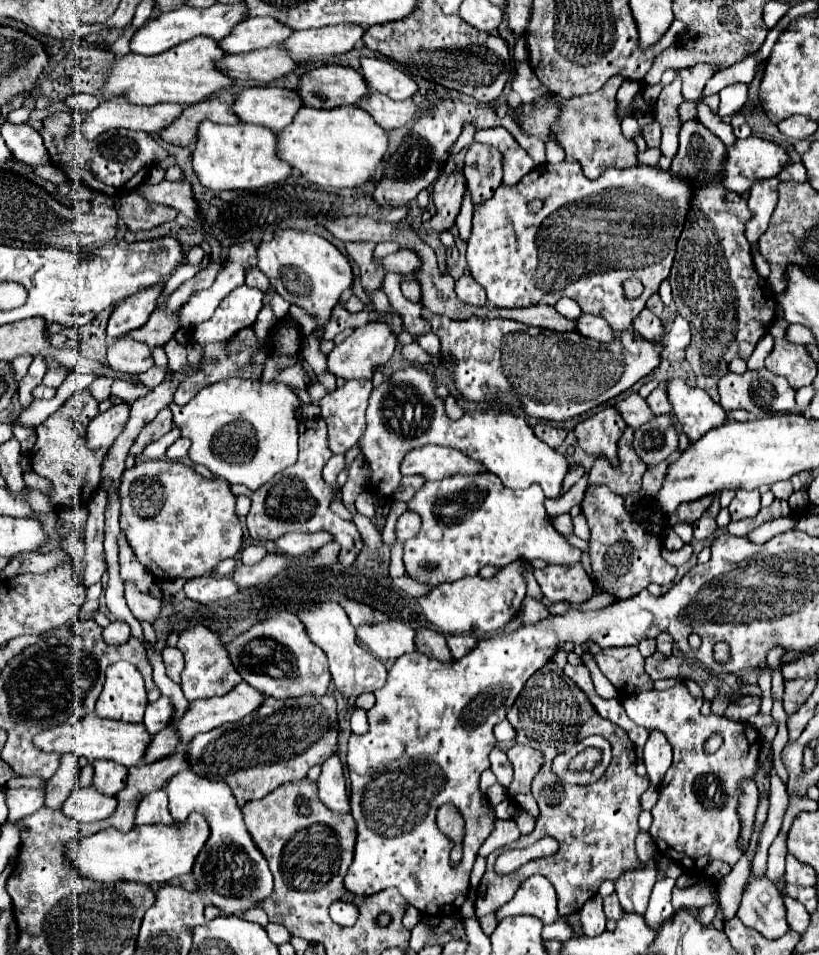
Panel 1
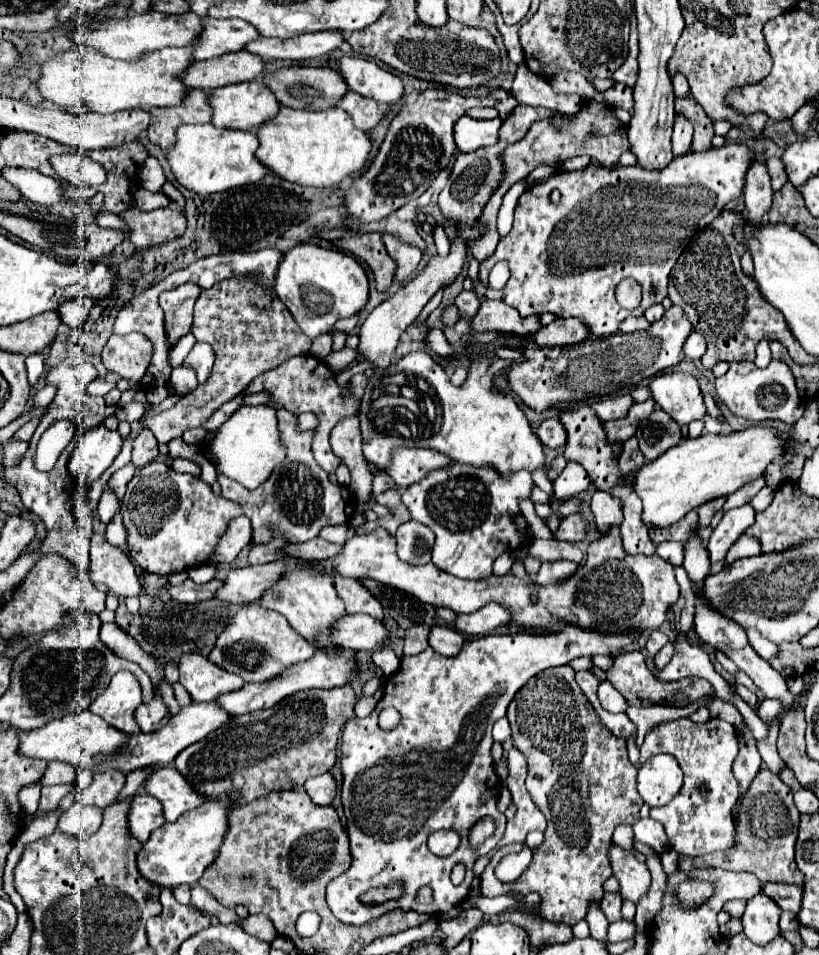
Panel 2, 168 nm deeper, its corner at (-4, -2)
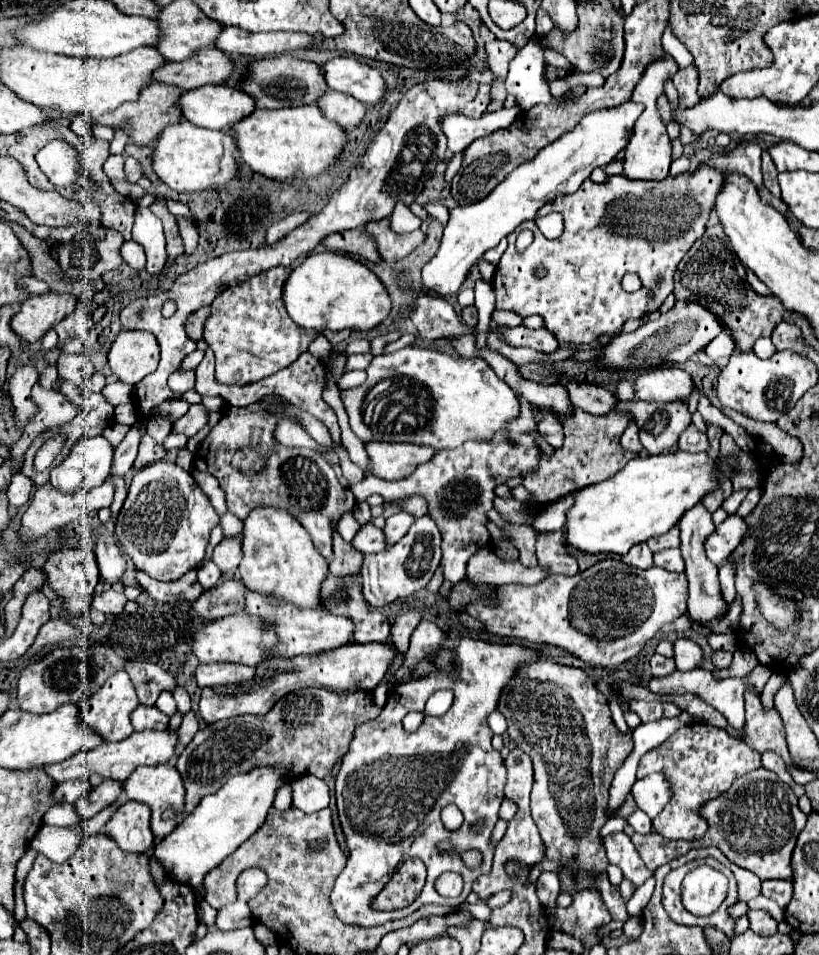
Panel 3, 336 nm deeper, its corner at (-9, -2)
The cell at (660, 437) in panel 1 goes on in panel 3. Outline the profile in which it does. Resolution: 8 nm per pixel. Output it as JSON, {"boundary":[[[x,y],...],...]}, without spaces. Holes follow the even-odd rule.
{"boundary":[[[619,401],[621,411],[631,411],[639,427],[639,439],[649,455],[665,453],[677,447],[679,433],[691,423],[691,413],[685,403],[647,403]]]}

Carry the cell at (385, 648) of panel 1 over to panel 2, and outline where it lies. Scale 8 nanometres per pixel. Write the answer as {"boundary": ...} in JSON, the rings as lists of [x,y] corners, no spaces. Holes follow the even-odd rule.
{"boundary":[[[342,615],[338,627],[334,627],[330,641],[338,647],[374,651],[386,645],[386,635],[388,631],[384,629],[384,625],[370,615]]]}

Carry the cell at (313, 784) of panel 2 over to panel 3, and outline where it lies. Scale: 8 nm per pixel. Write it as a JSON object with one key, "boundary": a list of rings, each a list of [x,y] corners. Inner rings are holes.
{"boundary":[[[301,777],[291,783],[293,789],[293,807],[299,807],[305,813],[315,813],[329,805],[329,787],[319,777]]]}

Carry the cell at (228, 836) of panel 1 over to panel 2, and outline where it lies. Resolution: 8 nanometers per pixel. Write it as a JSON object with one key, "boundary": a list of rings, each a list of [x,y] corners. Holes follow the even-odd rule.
{"boundary":[[[158,767],[144,781],[144,791],[156,797],[164,807],[164,819],[168,823],[176,821],[182,811],[192,811],[204,801],[186,779],[176,771],[176,767]]]}

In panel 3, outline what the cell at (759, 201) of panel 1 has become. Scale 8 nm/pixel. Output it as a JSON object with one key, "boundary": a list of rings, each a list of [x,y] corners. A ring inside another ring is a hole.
{"boundary":[[[747,145],[747,147],[737,147],[729,155],[717,155],[709,159],[711,167],[719,167],[721,171],[727,173],[741,173],[751,183],[761,189],[763,187],[763,175],[761,175],[761,147],[759,145]]]}

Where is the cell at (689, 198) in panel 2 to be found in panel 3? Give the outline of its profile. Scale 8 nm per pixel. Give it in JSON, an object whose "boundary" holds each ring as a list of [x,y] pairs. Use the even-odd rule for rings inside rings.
{"boundary":[[[701,163],[691,173],[687,171],[683,175],[669,175],[663,181],[635,181],[627,179],[625,175],[611,175],[605,183],[593,183],[591,179],[585,179],[575,193],[561,195],[537,211],[537,215],[547,215],[551,211],[559,211],[563,215],[565,231],[559,239],[545,239],[533,219],[521,223],[509,235],[509,247],[497,263],[493,275],[497,307],[515,311],[521,317],[541,315],[545,319],[545,327],[559,337],[561,345],[593,343],[601,335],[617,335],[627,319],[645,317],[649,311],[659,311],[667,295],[673,293],[673,271],[683,255],[691,249],[691,245],[703,237],[705,225],[715,207],[715,199],[723,189],[723,183],[725,173],[707,163]],[[523,229],[531,229],[535,241],[523,253],[517,253],[515,239]],[[501,267],[505,267],[503,271],[507,273],[501,273]],[[539,269],[545,269],[543,277],[537,275]],[[625,273],[639,275],[643,289],[635,293],[623,291],[621,279]],[[647,289],[653,289],[653,301],[647,301]]]}

